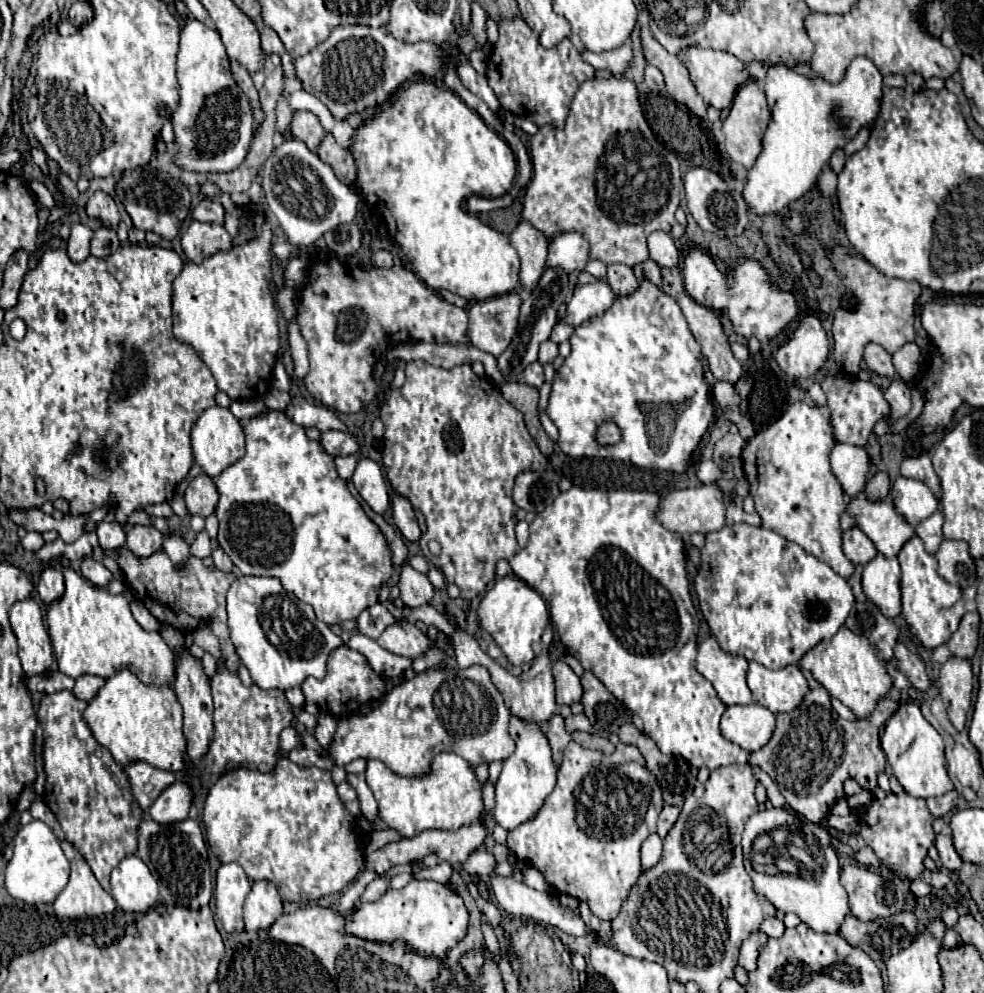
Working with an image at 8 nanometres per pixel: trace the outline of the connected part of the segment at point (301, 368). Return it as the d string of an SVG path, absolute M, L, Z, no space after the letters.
M292 318L288 322L288 344L290 344L290 354L294 360L294 372L298 378L304 378L308 374L308 348L306 348L306 340L300 334L300 328L296 324L296 318Z

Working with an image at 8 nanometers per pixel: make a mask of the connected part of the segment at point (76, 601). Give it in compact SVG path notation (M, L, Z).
M66 568L66 590L64 594L46 606L46 622L48 622L48 634L52 640L52 648L56 654L58 670L70 678L78 678L84 674L110 678L120 670L130 670L138 676L144 684L170 684L174 678L174 652L166 646L160 632L148 632L144 630L130 612L130 600L132 592L126 586L126 590L118 596L110 594L106 588L98 588L90 584L84 576L76 574L74 570Z

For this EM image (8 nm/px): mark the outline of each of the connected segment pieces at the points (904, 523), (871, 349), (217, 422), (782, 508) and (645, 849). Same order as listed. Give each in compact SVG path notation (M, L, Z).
M864 492L851 499L848 514L874 542L876 550L886 556L896 556L900 548L914 536L914 526L896 512L892 502L870 502L866 500Z
M868 344L866 350L864 350L864 360L866 360L866 364L872 372L882 374L882 376L896 376L892 356L882 346Z
M212 406L204 410L198 420L192 426L190 432L190 442L192 442L192 456L194 462L202 468L204 474L210 478L218 478L230 464L240 460L244 456L244 432L240 422L232 416L232 412L220 406Z
M792 402L766 430L752 436L742 450L744 476L750 484L762 528L796 542L804 552L828 564L842 578L854 574L854 564L842 552L840 516L846 512L842 486L830 468L830 450L836 446L828 406Z
M650 834L650 836L644 840L642 848L640 848L642 870L648 870L648 868L656 866L658 860L660 860L660 856L662 856L662 840L660 840L658 834Z

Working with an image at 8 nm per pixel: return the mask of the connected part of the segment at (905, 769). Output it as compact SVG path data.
M908 702L898 708L898 712L886 722L880 744L888 758L892 774L898 778L898 782L910 796L934 798L934 796L942 796L942 794L954 790L954 784L946 772L944 740L932 728L932 724L922 716L918 704Z

